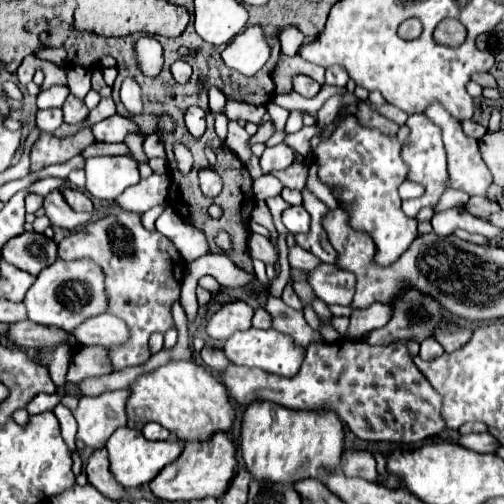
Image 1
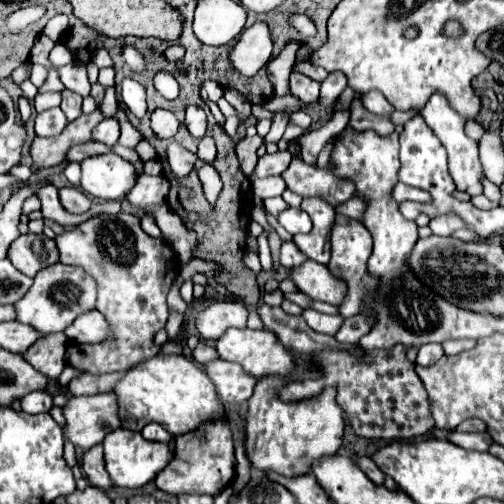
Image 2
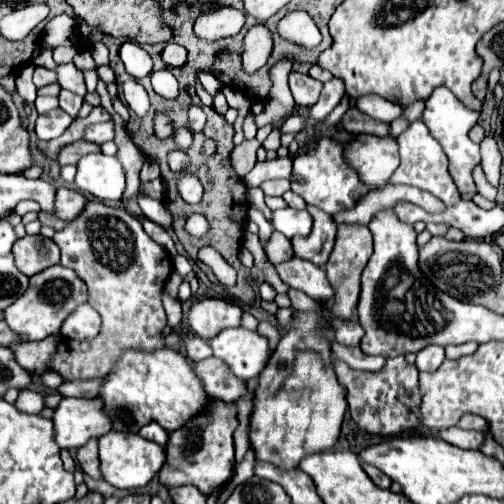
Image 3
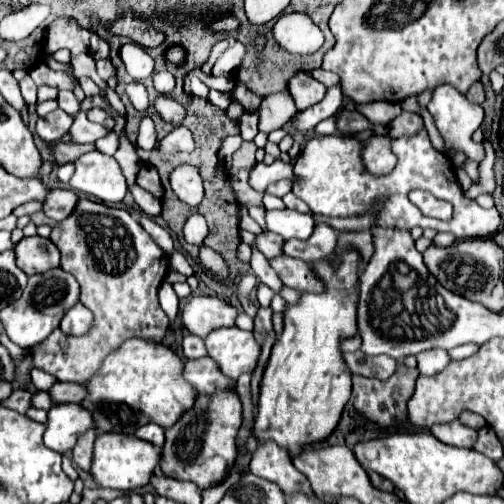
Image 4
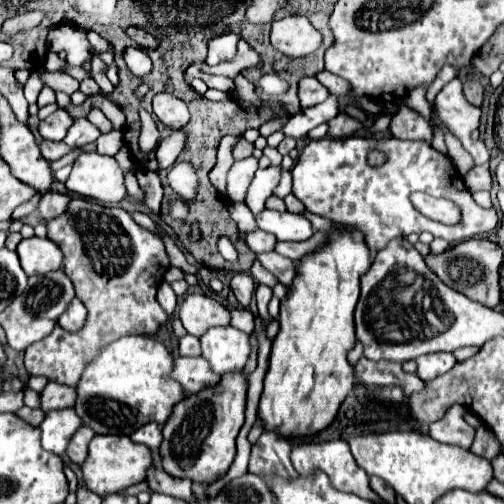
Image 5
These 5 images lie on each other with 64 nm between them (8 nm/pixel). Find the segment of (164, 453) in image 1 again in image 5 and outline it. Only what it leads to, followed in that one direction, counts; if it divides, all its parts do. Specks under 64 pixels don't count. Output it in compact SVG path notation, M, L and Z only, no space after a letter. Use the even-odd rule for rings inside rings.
M96 434L88 446L88 456L86 456L84 464L80 464L82 484L98 496L122 492L122 490L130 488L132 484L142 482L146 478L146 470L150 464L152 464L152 456L146 446L132 442L128 436L116 436L116 434L100 436L100 434Z

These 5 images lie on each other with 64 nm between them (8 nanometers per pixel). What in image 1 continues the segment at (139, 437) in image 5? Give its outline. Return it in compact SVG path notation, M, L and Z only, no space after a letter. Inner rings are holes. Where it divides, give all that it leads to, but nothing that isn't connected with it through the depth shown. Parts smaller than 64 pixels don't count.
M148 422L144 428L142 428L142 434L148 438L148 440L170 440L170 432L166 428L162 428L160 424L156 422Z

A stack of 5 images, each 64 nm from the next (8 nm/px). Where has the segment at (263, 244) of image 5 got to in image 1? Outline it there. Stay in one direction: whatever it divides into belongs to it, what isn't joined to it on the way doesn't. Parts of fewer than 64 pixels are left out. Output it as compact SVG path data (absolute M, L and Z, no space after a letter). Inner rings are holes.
M292 246L288 248L288 262L290 262L290 268L300 268L304 272L312 270L314 266L320 264L320 260L316 256L312 256L310 252L306 252L304 248L300 246Z

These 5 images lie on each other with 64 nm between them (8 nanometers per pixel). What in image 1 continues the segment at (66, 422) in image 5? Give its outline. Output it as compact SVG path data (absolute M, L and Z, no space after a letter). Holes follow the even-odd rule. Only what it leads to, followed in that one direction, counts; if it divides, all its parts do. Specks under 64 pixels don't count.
M126 390L104 392L94 398L82 396L78 400L76 410L72 412L78 424L76 440L82 440L88 448L104 446L108 436L116 428L126 426L126 414L124 414L126 398L128 398Z

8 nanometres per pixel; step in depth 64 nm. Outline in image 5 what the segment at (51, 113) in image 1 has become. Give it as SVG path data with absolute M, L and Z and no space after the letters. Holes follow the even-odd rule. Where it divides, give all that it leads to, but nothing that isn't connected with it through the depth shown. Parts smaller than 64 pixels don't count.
M58 108L54 114L50 114L46 120L40 122L40 134L46 140L64 140L66 132L72 124L74 124L74 120L62 108Z

